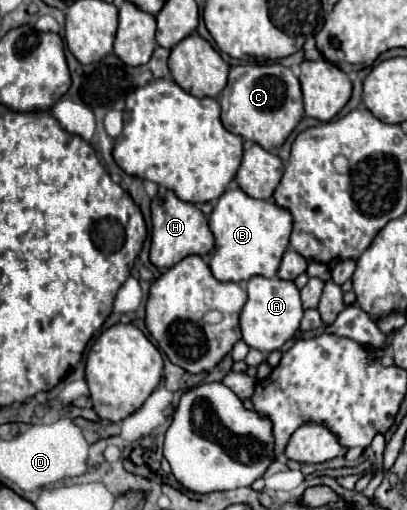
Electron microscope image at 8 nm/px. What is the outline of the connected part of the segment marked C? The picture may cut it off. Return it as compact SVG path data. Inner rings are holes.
M278 62L238 64L230 68L228 84L220 92L218 102L222 106L222 124L228 132L252 140L270 152L276 152L284 144L304 116L300 82L290 68Z

